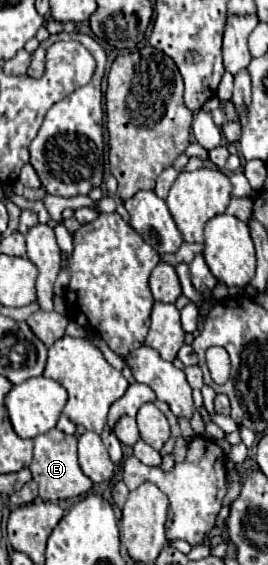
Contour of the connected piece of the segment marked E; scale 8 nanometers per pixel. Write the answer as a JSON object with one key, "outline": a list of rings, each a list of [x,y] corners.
{"outline":[[[51,429],[47,435],[39,435],[33,439],[35,441],[35,459],[31,463],[31,473],[33,479],[39,483],[39,497],[45,501],[57,501],[57,499],[69,499],[69,497],[79,497],[91,491],[91,479],[81,471],[77,463],[77,437],[75,435],[65,435],[59,429]]]}

